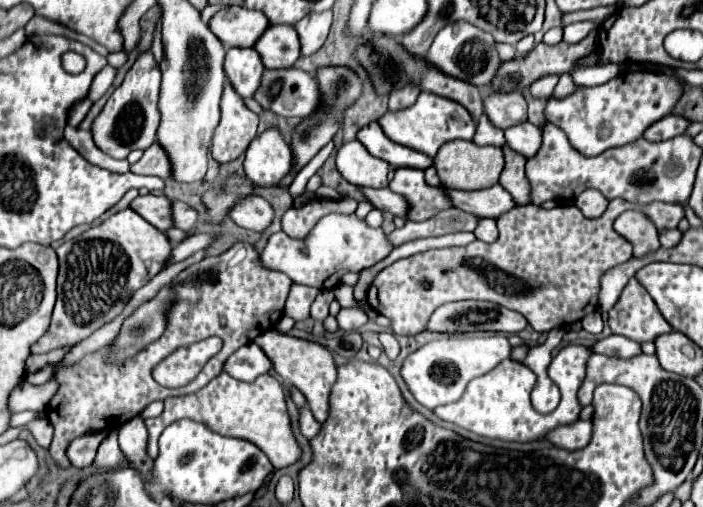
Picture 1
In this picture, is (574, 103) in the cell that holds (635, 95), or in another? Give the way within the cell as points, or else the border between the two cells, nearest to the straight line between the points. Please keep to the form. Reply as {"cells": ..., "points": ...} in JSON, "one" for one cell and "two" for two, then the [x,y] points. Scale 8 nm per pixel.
{"cells":"one","points":[[627,106],[613,97],[590,93]]}

